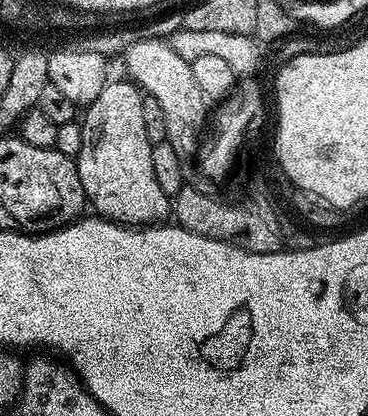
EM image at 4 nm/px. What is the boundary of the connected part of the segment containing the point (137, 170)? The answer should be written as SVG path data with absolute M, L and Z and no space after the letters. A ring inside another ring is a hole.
M115 80L108 81L105 88L101 88L101 96L97 96L97 100L93 100L93 104L86 107L84 116L81 118L81 125L83 127L83 135L81 136L81 152L77 159L77 165L79 168L79 175L81 176L81 184L83 190L87 193L87 201L90 209L98 217L107 218L110 222L120 222L122 226L153 226L164 221L163 218L172 213L173 202L172 199L165 193L161 192L161 184L157 184L157 175L153 173L153 156L151 155L152 142L149 140L149 136L145 136L145 116L143 115L143 100L144 95L141 93L138 86L130 80L122 80L123 82L115 82Z

